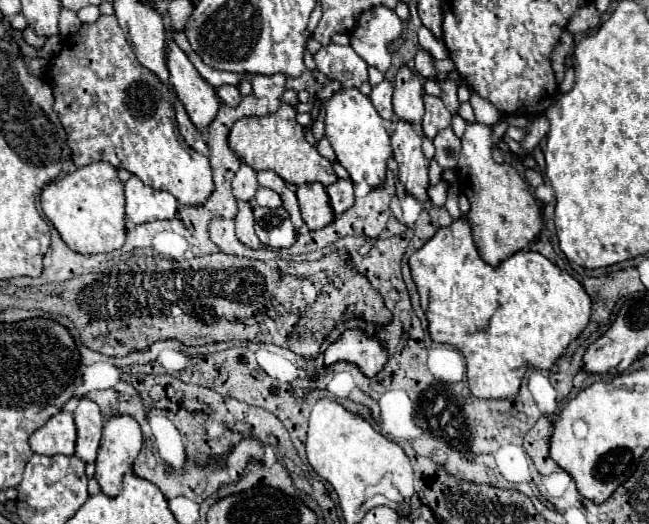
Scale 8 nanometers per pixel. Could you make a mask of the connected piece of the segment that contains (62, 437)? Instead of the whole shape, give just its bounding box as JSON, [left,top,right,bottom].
[29,411,77,455]

